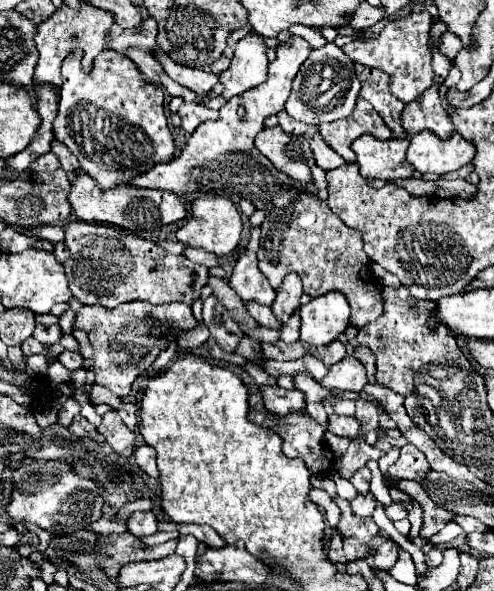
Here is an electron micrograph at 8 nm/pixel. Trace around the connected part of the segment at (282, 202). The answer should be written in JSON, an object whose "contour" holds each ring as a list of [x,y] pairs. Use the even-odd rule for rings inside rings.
{"contour":[[[294,37],[292,43],[282,43],[276,51],[276,59],[268,65],[268,79],[262,85],[232,97],[220,109],[220,117],[216,121],[202,123],[190,135],[178,157],[138,175],[132,185],[166,189],[176,195],[202,191],[208,195],[236,193],[246,197],[256,205],[256,209],[266,213],[266,221],[262,223],[258,261],[260,271],[268,277],[270,285],[278,289],[286,273],[298,271],[302,275],[304,293],[310,297],[318,297],[328,291],[340,291],[346,295],[352,309],[350,325],[360,329],[382,315],[380,287],[376,287],[376,283],[370,279],[370,259],[362,249],[362,235],[330,213],[324,201],[310,197],[306,193],[306,185],[302,187],[302,183],[292,181],[290,177],[284,177],[284,181],[264,181],[274,179],[272,165],[254,147],[254,137],[264,129],[266,117],[272,117],[284,109],[292,79],[296,77],[300,65],[308,59],[310,51],[312,47],[300,37]],[[240,105],[246,111],[244,117],[238,117]]]}

